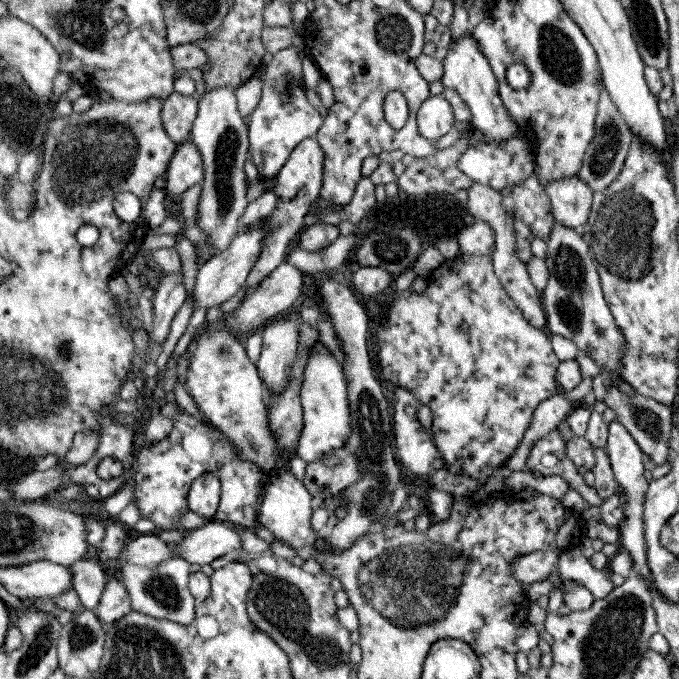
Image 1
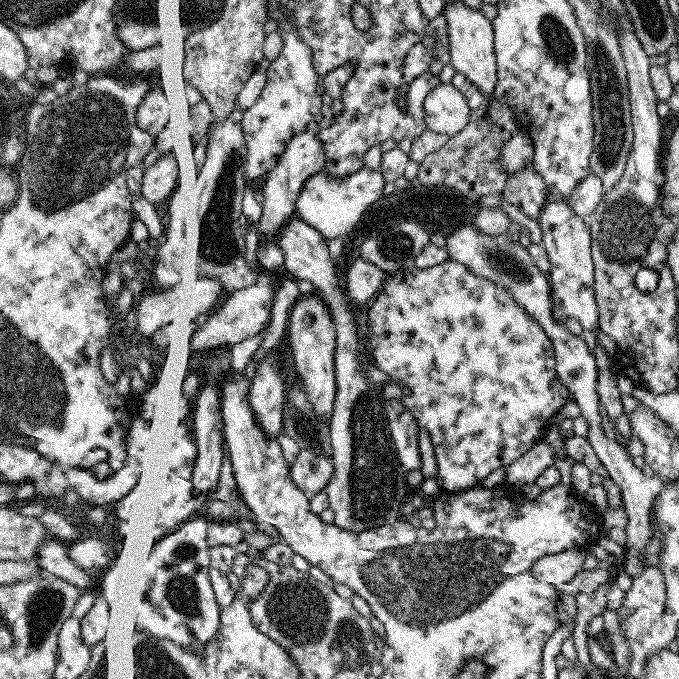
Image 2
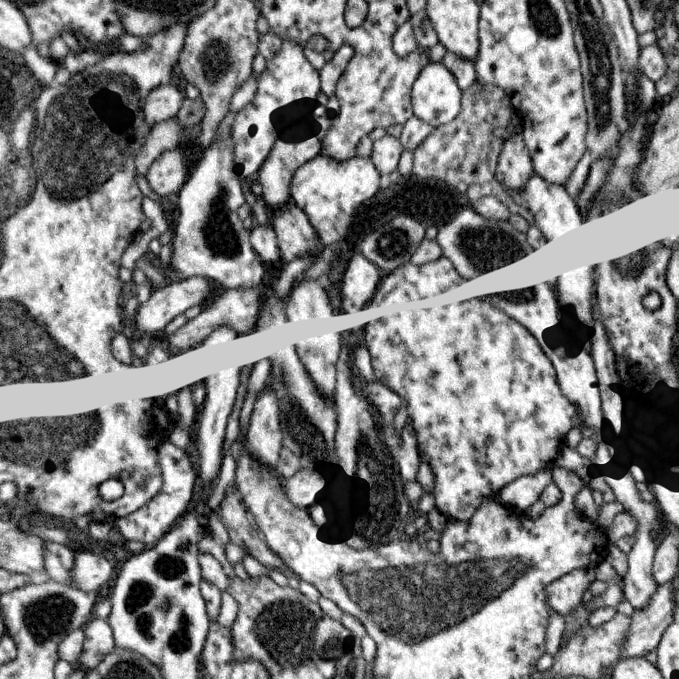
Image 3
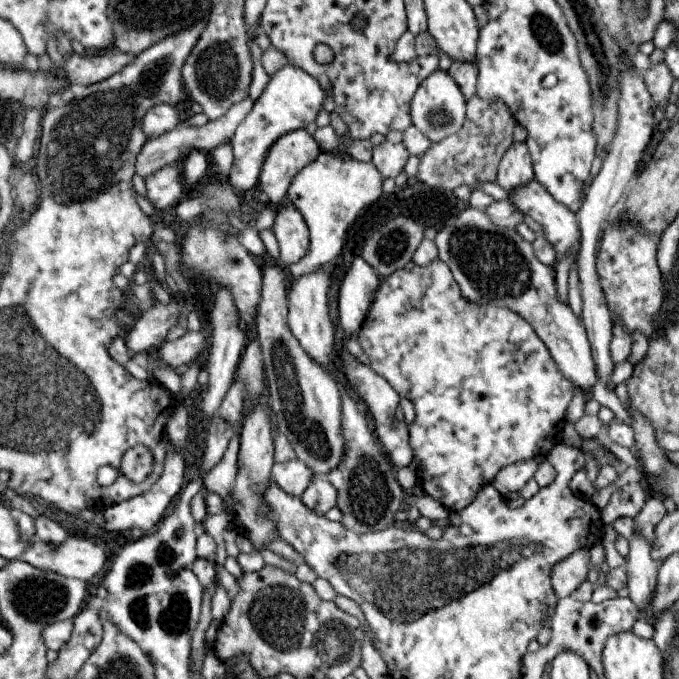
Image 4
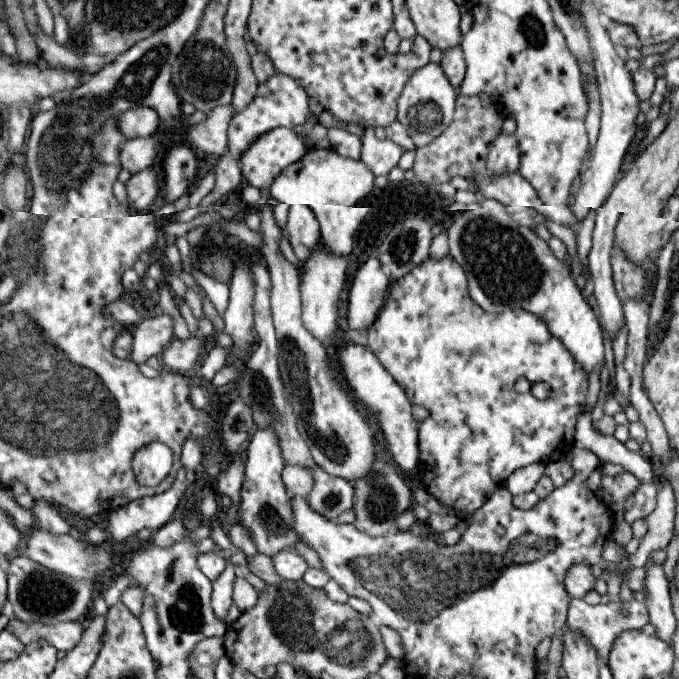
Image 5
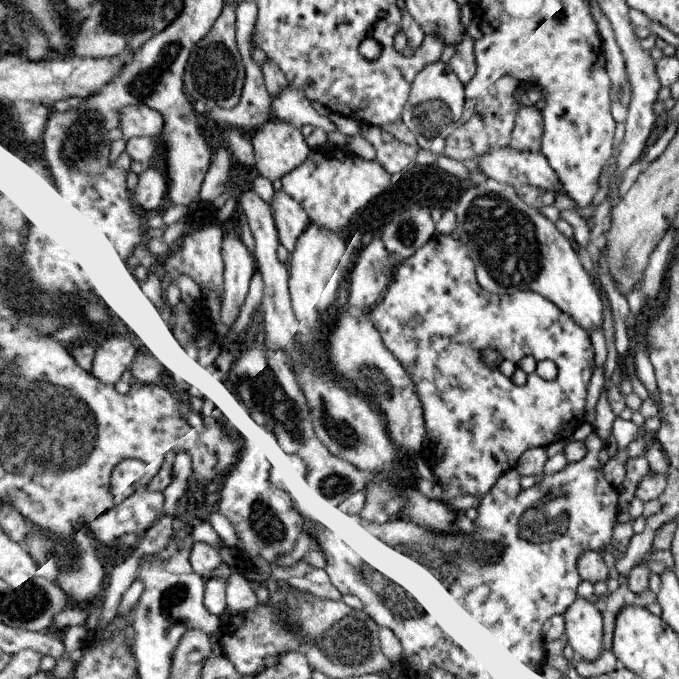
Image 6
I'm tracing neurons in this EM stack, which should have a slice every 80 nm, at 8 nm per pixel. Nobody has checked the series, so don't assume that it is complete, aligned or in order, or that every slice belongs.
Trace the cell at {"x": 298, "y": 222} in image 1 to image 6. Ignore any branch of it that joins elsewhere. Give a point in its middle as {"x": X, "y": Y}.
{"x": 277, "y": 147}

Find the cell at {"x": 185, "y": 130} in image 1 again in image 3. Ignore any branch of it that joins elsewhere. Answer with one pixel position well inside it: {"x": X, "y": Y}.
{"x": 163, "y": 103}

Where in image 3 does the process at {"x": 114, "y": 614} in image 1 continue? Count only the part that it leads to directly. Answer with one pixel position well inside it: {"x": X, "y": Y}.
{"x": 98, "y": 642}

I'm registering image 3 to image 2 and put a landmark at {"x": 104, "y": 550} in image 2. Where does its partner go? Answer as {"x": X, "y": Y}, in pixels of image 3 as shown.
{"x": 112, "y": 563}

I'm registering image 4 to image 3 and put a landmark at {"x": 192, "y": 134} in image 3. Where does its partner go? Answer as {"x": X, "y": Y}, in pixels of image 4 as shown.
{"x": 195, "y": 146}

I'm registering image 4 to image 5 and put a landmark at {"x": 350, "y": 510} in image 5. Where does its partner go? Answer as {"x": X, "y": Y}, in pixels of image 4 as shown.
{"x": 338, "y": 510}

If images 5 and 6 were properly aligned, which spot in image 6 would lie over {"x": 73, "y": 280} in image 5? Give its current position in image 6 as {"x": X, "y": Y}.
{"x": 42, "y": 299}

